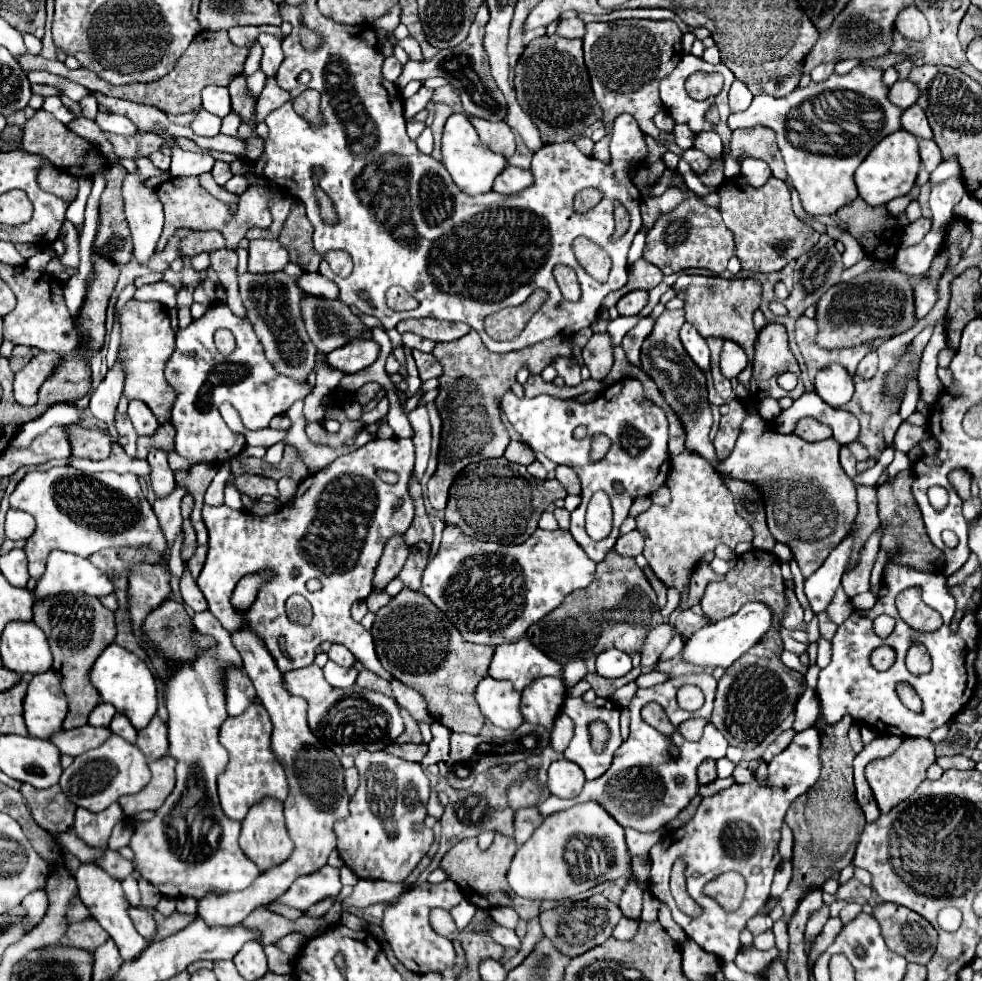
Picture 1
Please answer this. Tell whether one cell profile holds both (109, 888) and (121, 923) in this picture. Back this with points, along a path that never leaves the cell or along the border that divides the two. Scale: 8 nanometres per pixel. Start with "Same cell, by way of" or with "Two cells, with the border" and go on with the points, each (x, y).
Same cell, by way of (112, 906)

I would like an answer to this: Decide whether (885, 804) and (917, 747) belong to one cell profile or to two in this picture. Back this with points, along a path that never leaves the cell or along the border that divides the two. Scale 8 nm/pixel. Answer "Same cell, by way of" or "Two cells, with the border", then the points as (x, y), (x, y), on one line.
Same cell, by way of (906, 778)

